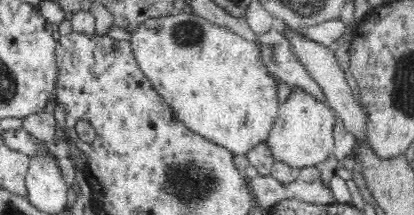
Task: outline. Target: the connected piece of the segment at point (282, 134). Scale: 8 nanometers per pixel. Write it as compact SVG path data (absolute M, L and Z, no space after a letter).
M298 88L292 89L290 97L279 102L276 121L274 121L265 143L270 148L272 159L282 160L292 168L300 169L333 158L337 115L327 103L316 100L310 93Z

